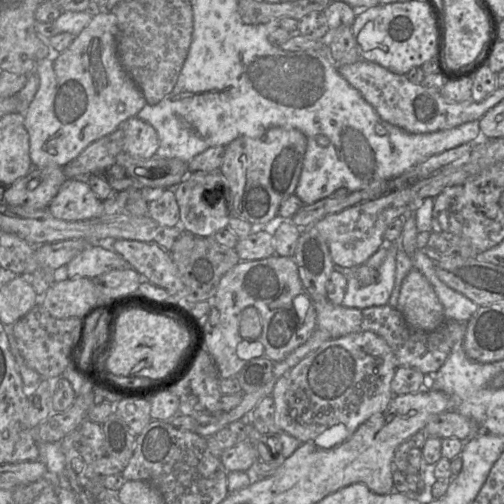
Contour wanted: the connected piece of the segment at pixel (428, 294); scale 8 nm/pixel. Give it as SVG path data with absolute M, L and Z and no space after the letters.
M416 268L405 277L395 308L417 331L434 331L446 321L444 307L432 285Z

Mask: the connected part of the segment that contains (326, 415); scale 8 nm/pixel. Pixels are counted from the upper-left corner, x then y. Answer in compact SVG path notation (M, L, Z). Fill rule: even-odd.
M373 332L332 338L303 358L275 383L271 396L277 413L277 424L282 432L295 437L301 443L313 442L319 435L336 426L343 427L351 435L371 416L387 408L394 397L391 382L398 367L392 349L382 337Z

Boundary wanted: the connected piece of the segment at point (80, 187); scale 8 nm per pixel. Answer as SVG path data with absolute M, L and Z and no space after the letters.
M86 178L67 179L48 205L57 219L86 221L101 217L104 202L93 192Z

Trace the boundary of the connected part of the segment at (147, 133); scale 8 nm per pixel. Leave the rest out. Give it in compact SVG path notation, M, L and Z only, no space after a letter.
M135 116L123 122L123 130L124 152L142 159L150 159L156 155L159 138L153 126Z

